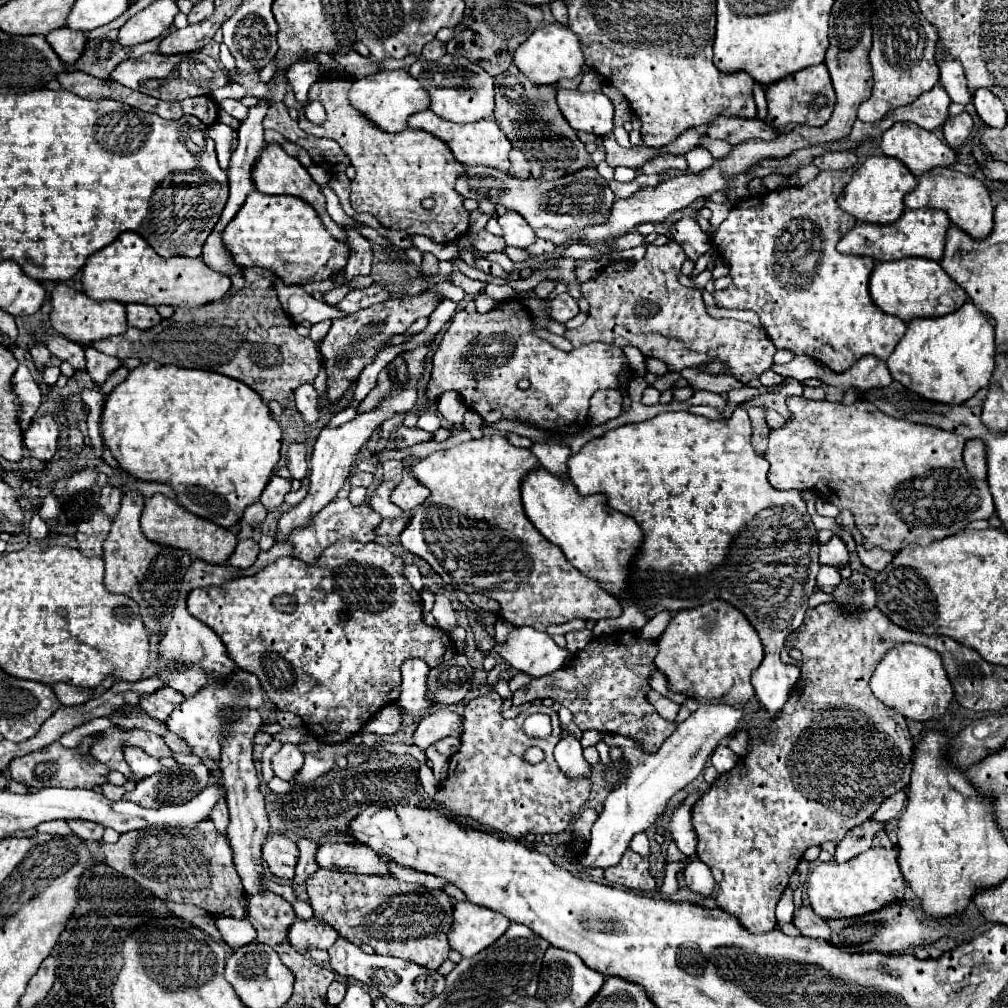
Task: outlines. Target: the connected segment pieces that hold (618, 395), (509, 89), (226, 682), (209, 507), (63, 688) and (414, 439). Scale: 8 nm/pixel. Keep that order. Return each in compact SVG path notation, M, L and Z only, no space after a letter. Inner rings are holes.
M601 389L591 397L589 423L601 425L615 419L623 411L623 393L619 389Z
M511 63L507 71L495 77L495 121L499 129L511 139L525 159L531 163L533 177L557 179L579 167L591 167L593 161L585 145L575 135L555 101L555 85L535 85Z
M233 669L231 677L227 679L209 677L205 687L201 687L195 695L183 699L183 703L167 717L165 725L169 731L185 739L193 747L195 755L203 759L219 761L225 731L229 729L229 723L235 719L235 715L239 711L249 711L249 709L263 713L263 703L265 703L265 691L259 679L249 671Z
M141 363L137 369L133 369L127 379L113 389L113 393L109 393L105 407L103 407L103 415L101 415L101 435L105 445L111 449L113 457L117 459L119 467L125 469L129 475L141 479L141 481L159 481L159 483L169 483L175 491L177 491L177 501L191 513L209 519L221 527L233 527L241 515L243 509L251 503L259 501L259 495L263 493L265 485L269 483L277 463L279 463L279 451L281 451L281 441L283 441L283 431L279 427L279 423L273 419L267 403L259 397L257 391L253 391L251 387L247 387L245 383L231 379L227 375L219 375L215 371L203 371L203 369L181 369L181 367L173 367L173 365L159 365L159 363Z
M53 683L51 689L55 691L57 699L63 705L81 705L81 703L85 703L85 701L89 701L93 697L91 689L73 687L73 685L67 685L67 683Z
M401 425L395 431L393 443L395 443L397 449L403 449L403 447L411 447L415 443L423 443L423 441L429 441L429 439L433 439L433 433L423 431L419 427L405 427L405 425Z

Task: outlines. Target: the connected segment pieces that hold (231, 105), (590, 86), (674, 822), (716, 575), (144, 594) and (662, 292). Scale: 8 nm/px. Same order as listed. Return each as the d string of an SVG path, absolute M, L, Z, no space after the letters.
M223 99L219 105L221 105L221 109L225 109L225 111L227 111L229 115L233 115L235 119L239 119L239 121L247 119L249 107L245 107L239 99Z
M583 71L581 75L583 75L583 79L581 79L581 85L579 85L579 91L601 91L603 77L599 73Z
M691 791L687 799L679 807L675 807L669 817L669 835L673 843L679 847L679 851L685 853L687 857L695 855L695 847L697 847L697 835L691 825L691 807L697 799L699 799L699 791Z
M741 407L725 421L713 421L689 411L659 413L649 421L617 427L585 443L579 453L569 457L569 479L581 495L605 493L613 509L627 513L639 523L643 529L643 543L633 557L633 567L641 571L659 571L629 575L627 591L619 597L623 615L607 619L609 627L639 631L649 621L645 615L649 607L665 607L677 613L681 609L699 607L711 599L729 601L747 615L763 641L765 659L753 671L751 683L763 709L771 717L777 717L799 681L799 669L795 665L785 665L779 653L789 633L803 623L807 599L815 589L815 575L819 571L819 541L803 499L805 491L773 489L767 481L769 463L763 455L755 453L749 437L751 419Z
M139 491L123 493L119 513L113 517L111 531L103 543L103 561L105 561L105 587L111 593L123 593L137 601L141 607L141 615L145 627L151 633L161 635L163 627L167 627L167 619L171 619L171 607L179 595L179 583L191 563L189 553L175 547L163 547L159 543L149 541L141 527L139 517L143 511L145 495Z
M669 241L665 245L649 243L649 245L645 245L645 249L647 249L647 253L641 261L637 261L637 263L613 261L603 271L599 271L599 275L595 279L581 285L581 291L591 305L591 311L589 311L587 321L581 327L565 331L565 337L571 341L573 347L581 347L581 345L593 343L593 341L609 343L615 347L635 345L641 349L641 353L645 357L663 359L669 367L669 371L681 371L685 367L701 367L703 363L709 363L713 357L719 357L731 367L731 371L735 371L735 379L741 383L749 383L753 379L759 379L759 375L763 371L773 367L775 345L763 329L757 329L751 323L737 319L711 317L707 313L705 303L703 303L701 291L683 287L679 283L681 265L689 257L675 241Z

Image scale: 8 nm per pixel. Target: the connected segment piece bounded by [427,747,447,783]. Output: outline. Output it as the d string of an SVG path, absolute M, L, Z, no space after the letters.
M433 747L427 749L427 759L433 761L433 773L435 773L435 779L437 783L441 783L445 777L447 777L447 757L439 755Z

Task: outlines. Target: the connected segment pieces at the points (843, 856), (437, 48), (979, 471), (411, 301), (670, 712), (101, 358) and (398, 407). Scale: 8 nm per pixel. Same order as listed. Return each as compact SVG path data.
M867 819L865 823L853 827L837 845L837 851L835 851L835 861L837 863L843 863L843 861L849 861L853 859L855 855L867 851L871 847L871 841L873 837L877 835L877 831L885 829L887 823L879 823L875 819Z
M433 39L431 43L427 43L427 45L423 47L423 51L421 51L423 59L427 59L427 61L435 61L435 59L439 59L443 53L445 53L445 45L439 43L437 39Z
M969 439L965 445L963 453L963 463L967 471L971 473L973 479L985 481L987 475L987 461L985 461L985 451L983 451L983 441L981 439Z
M423 291L417 297L401 297L401 299L387 299L383 303L375 303L367 309L361 309L353 315L345 315L341 319L333 319L333 325L327 333L327 337L321 341L321 357L327 367L327 395L329 401L337 401L345 389L359 377L365 365L369 365L377 353L387 345L387 341L393 335L405 333L407 327L417 321L419 317L429 317L437 305L443 301L441 293L435 291Z
M651 689L651 693L649 693L649 701L651 701L651 705L657 709L657 713L659 713L663 719L675 721L677 711L679 711L679 705L677 705L677 703L669 701L667 697L663 697L661 693L657 693L657 691L653 691L653 689Z
M85 347L85 369L95 383L105 383L105 379L119 367L119 359L103 355L95 347Z
M427 345L423 347L417 347L413 351L407 351L405 353L405 361L407 361L407 373L409 373L409 381L407 383L397 383L395 381L395 393L387 399L381 401L381 405L373 411L367 411L367 413L361 413L357 415L353 421L341 425L341 427L323 427L323 431L319 433L317 441L315 441L315 447L313 447L313 455L311 455L311 467L309 467L309 493L307 497L291 507L289 511L285 511L281 517L279 517L279 523L277 523L277 531L275 531L275 539L277 541L283 541L287 539L287 535L291 535L291 531L295 531L295 527L307 527L309 519L319 513L327 503L331 503L339 489L343 487L345 479L349 477L351 473L351 467L355 463L355 455L361 451L361 447L365 445L365 441L371 437L371 433L381 427L381 423L391 417L393 413L407 413L415 401L417 401L417 379L421 377L421 371L423 371L423 365L425 365L425 355L427 355Z

